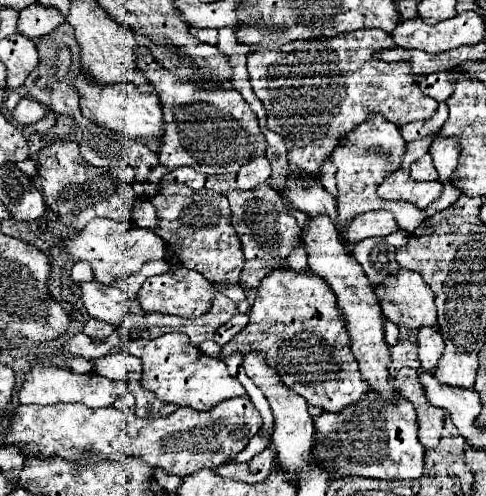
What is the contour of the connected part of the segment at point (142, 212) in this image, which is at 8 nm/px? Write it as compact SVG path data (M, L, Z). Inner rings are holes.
M139 198L139 200L135 202L133 220L135 220L137 226L145 226L145 228L151 228L151 230L155 230L155 228L159 226L157 210L155 210L155 206L153 206L147 198Z

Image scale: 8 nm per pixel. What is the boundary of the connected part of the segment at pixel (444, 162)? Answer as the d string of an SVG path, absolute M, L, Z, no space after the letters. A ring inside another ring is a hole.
M441 134L433 136L429 154L433 156L433 164L437 168L439 182L451 180L451 174L457 168L457 162L459 162L459 148L461 148L461 144L457 142L457 138L451 138L451 136L447 138L447 136L441 136Z

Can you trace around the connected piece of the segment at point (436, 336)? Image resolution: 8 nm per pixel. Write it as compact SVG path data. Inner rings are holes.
M421 328L419 336L417 336L417 342L419 342L421 368L433 372L437 368L437 362L439 362L441 354L443 354L441 332L437 332L433 328Z

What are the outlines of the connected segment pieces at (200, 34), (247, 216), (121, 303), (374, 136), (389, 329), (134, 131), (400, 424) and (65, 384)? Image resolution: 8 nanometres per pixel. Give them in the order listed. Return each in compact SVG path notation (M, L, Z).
M195 28L191 30L193 36L199 40L199 42L205 42L205 44L217 44L217 30L207 30L207 28Z
M235 174L209 176L205 182L205 188L215 190L219 194L225 194L231 204L231 222L237 230L237 236L241 240L241 248L245 254L245 266L241 272L241 282L247 288L257 288L261 278L265 278L269 272L283 266L283 260L291 254L291 250L301 242L301 228L297 226L295 218L287 212L283 206L283 200L279 194L269 186L261 184L253 190L239 190L236 185Z
M85 282L79 286L83 304L91 318L119 328L129 312L129 298L115 286L103 286L99 282Z
M381 114L369 116L365 122L361 122L361 126L357 126L353 132L343 136L343 140L337 144L337 148L331 154L331 162L337 166L337 190L339 190L337 206L339 206L341 224L345 224L355 214L367 210L387 210L395 216L397 226L411 234L425 220L425 212L417 210L417 206L405 201L383 200L377 194L377 188L383 182L383 178L401 166L405 156L405 146L407 144L399 134L399 128L389 120L381 118Z
M391 321L384 323L385 340L389 346L395 346L398 343L399 328L396 324Z
M79 74L75 78L75 88L81 98L81 112L85 118L95 122L101 128L115 130L127 138L133 140L149 140L149 138L163 138L165 134L165 122L163 122L163 110L157 94L141 94L135 90L129 82L119 82L115 86L95 86L85 74Z
M369 390L363 404L365 406L349 406L339 414L323 412L315 418L315 458L321 460L329 472L339 472L341 476L367 476L381 480L421 478L425 470L425 448L417 438L419 426L415 424L415 408L409 406L409 402L403 398L399 398L397 406L389 406L379 396L375 396L373 390Z
M35 364L33 370L29 372L27 380L21 386L19 392L19 402L21 404L59 404L59 402L79 402L89 408L101 408L101 406L111 406L123 392L127 390L123 381L111 381L106 377L99 376L97 372L89 374L75 374L65 368L55 368L55 366L41 366Z

